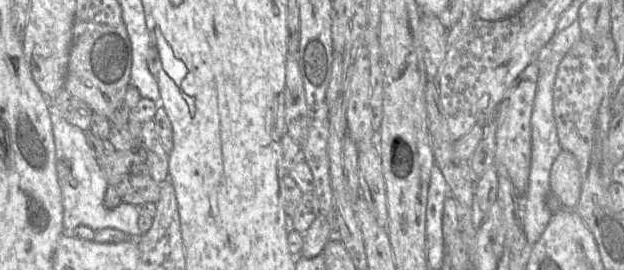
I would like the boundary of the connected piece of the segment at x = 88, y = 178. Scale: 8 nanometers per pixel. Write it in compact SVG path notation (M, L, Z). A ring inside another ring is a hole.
M50 104L49 114L55 144L56 173L62 194L65 233L70 233L78 226L88 226L95 232L113 228L126 233L130 238L138 239L142 234L138 226L139 212L136 206L122 202L113 209L105 207L104 197L109 184L87 143L84 131L68 123Z

